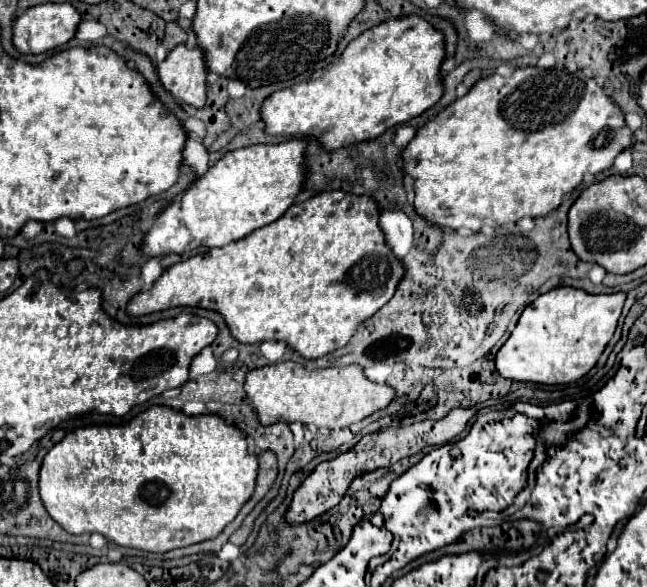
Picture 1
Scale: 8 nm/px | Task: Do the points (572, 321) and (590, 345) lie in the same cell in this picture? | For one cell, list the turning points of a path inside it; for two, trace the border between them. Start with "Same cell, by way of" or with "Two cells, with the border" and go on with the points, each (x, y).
Same cell, by way of (573, 347)

